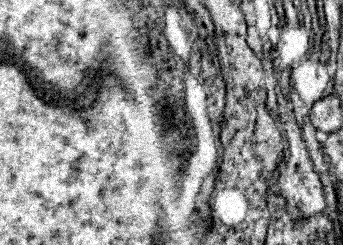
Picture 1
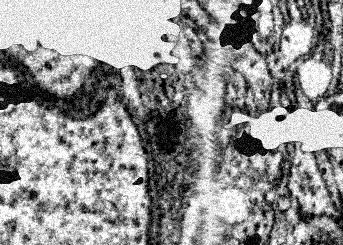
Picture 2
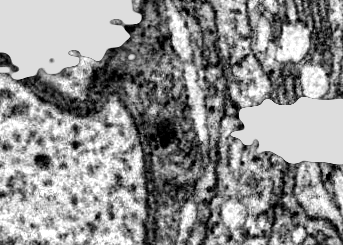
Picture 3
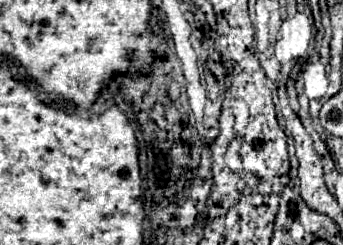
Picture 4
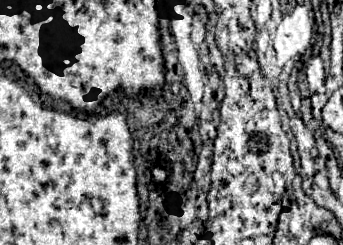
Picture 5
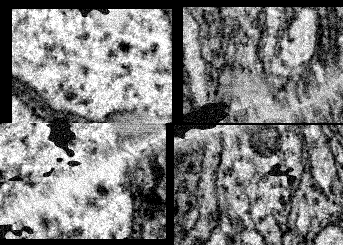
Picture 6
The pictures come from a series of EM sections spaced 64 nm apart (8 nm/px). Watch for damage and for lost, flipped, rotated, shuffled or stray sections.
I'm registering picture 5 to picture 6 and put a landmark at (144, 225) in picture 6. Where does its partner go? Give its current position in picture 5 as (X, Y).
(145, 235)

